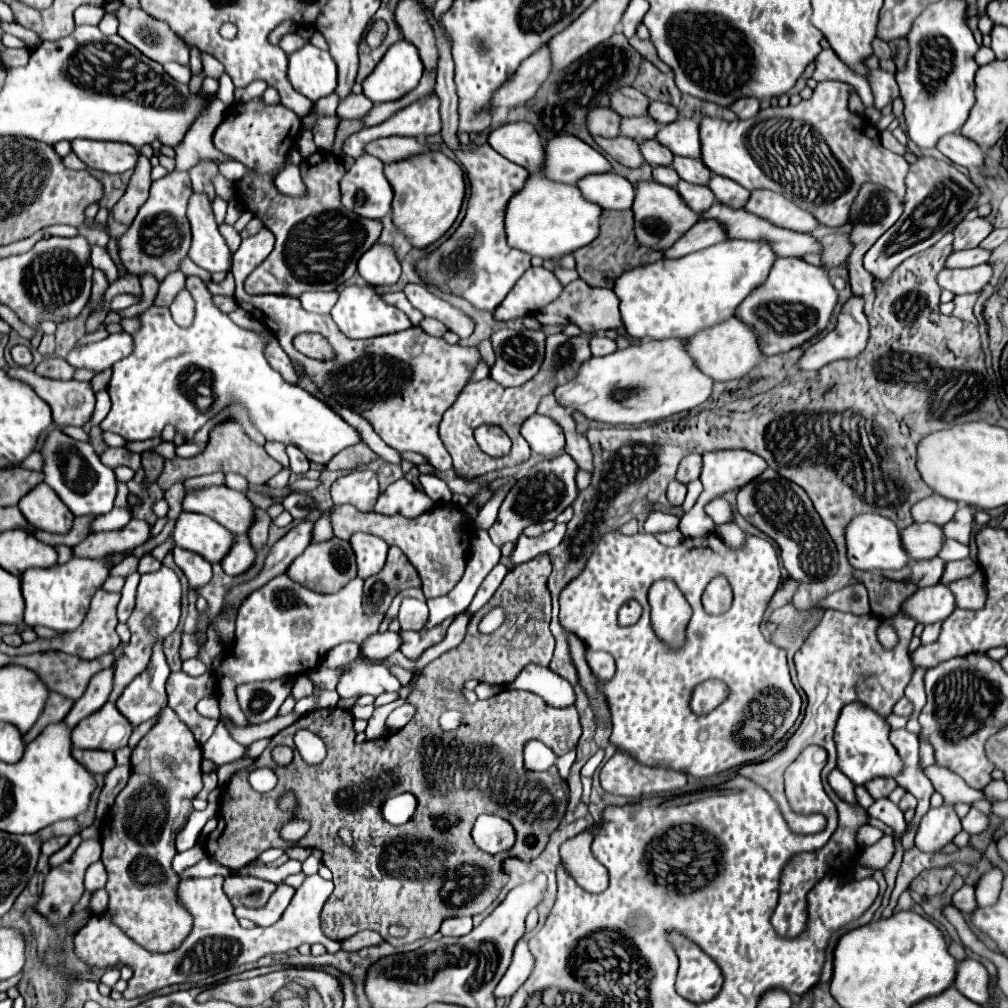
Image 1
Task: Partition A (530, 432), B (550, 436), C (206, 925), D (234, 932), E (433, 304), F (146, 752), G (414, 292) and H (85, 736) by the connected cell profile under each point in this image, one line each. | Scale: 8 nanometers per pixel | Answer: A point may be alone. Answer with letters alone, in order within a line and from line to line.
A B
C D
E G
F
H

